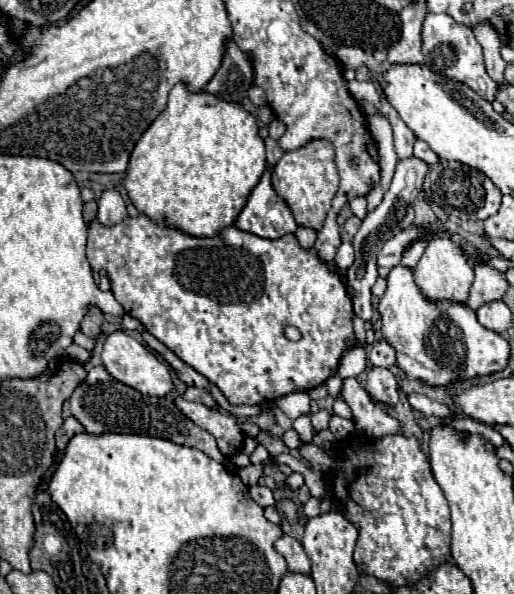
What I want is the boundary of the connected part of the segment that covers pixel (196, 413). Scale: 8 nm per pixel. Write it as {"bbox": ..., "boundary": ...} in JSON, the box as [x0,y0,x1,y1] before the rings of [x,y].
{"bbox":[174,397,244,457],"boundary":[[[178,397],[174,403],[188,419],[192,419],[198,427],[206,429],[208,433],[212,433],[216,437],[218,449],[222,451],[224,457],[232,457],[242,449],[244,433],[240,431],[236,417],[232,417],[230,413],[224,413],[220,409],[210,409],[204,403],[186,401],[184,397]]]}

